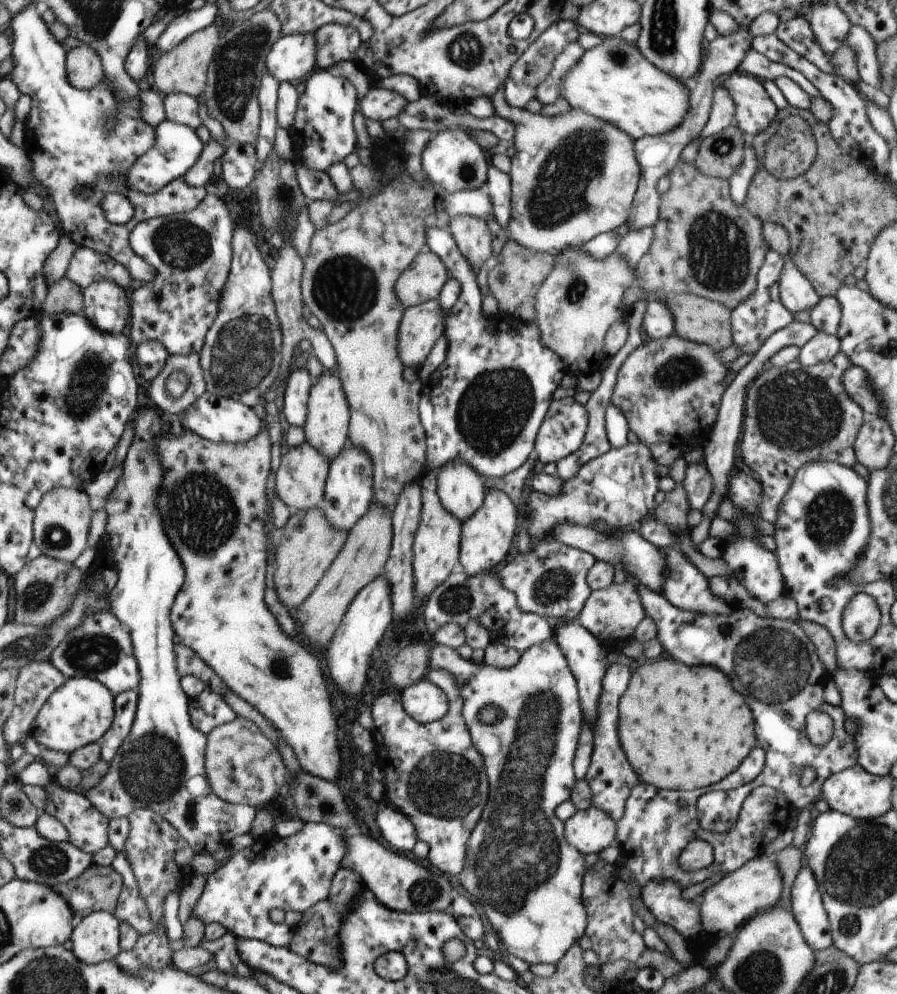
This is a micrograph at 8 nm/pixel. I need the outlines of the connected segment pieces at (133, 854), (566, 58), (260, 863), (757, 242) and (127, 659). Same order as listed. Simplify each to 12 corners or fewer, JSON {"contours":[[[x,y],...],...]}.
{"contours":[[[149,808],[129,816],[125,858],[153,930],[113,960],[129,976],[173,966],[163,900],[197,854]],[[567,44],[555,56],[553,68],[535,88],[535,100],[553,104],[559,98],[559,82],[583,48]],[[303,822],[207,876],[193,916],[287,948],[329,898],[349,830]],[[675,166],[635,268],[733,310],[769,246],[729,182]],[[111,610],[65,634],[49,662],[113,698],[137,690],[127,628]]]}

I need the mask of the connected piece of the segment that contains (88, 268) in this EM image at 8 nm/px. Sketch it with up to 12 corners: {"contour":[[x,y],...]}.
{"contour":[[77,248],[63,278],[85,290],[99,280],[133,288],[119,262]]}

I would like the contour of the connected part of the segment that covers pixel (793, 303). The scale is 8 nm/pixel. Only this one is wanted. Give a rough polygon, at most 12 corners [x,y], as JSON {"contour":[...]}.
{"contour":[[785,258],[779,298],[791,314],[819,302],[809,278]]}

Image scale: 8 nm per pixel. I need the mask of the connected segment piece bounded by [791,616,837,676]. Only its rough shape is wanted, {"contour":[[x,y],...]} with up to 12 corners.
{"contour":[[801,622],[829,676],[837,672],[835,642],[827,628]]}

